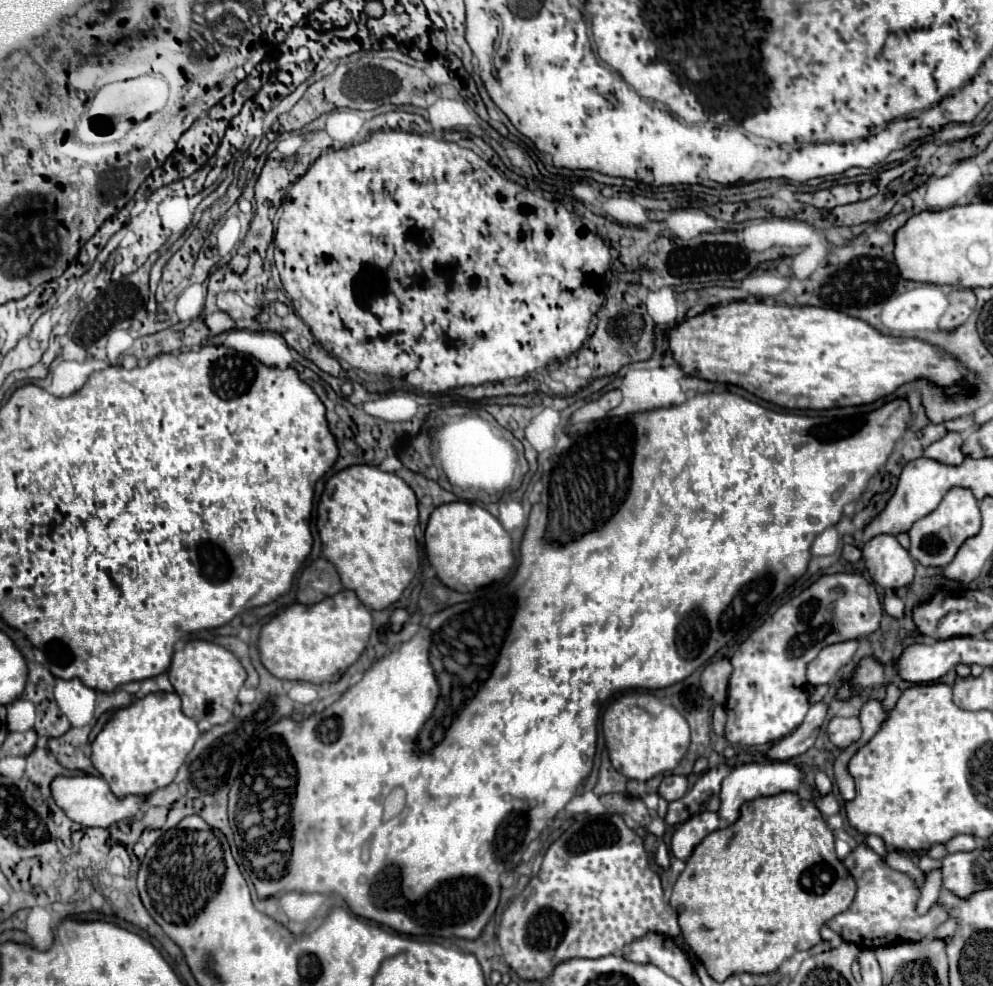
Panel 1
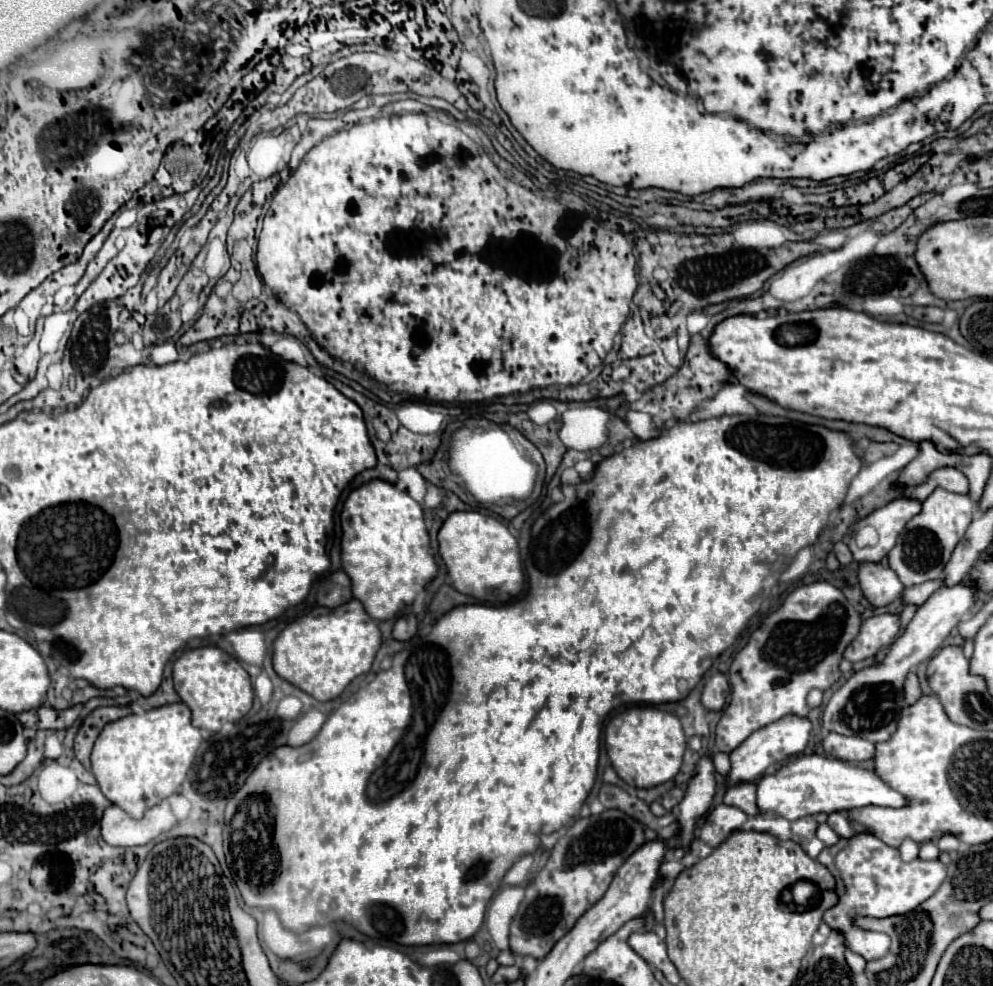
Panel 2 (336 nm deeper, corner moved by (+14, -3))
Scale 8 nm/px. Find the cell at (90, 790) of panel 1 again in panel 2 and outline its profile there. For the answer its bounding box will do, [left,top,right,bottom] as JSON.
[100,800,176,846]

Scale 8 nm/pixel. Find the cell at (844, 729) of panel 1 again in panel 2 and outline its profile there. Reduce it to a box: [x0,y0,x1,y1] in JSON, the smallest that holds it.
[822,732,874,762]

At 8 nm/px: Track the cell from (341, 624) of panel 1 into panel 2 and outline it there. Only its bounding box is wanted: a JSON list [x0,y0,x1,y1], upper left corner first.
[272,600,380,702]

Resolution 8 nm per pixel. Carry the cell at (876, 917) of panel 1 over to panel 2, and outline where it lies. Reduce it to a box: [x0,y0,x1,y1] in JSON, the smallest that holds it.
[818,834,946,960]

